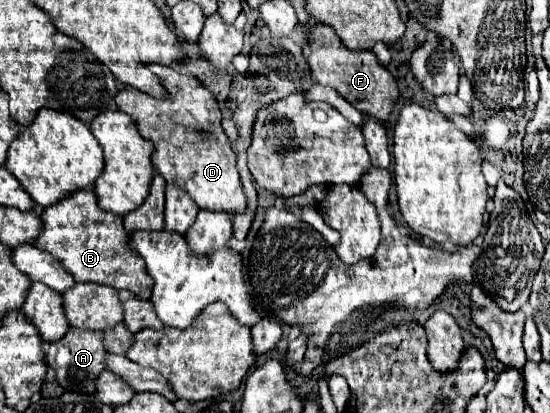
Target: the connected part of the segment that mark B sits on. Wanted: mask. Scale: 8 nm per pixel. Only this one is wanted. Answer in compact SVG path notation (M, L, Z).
M79 190L59 204L45 208L41 220L45 228L35 246L53 254L73 274L75 282L95 282L115 290L125 288L149 300L153 280L149 280L141 256L125 248L125 244L129 244L129 234L123 228L123 216L101 210L93 190Z

